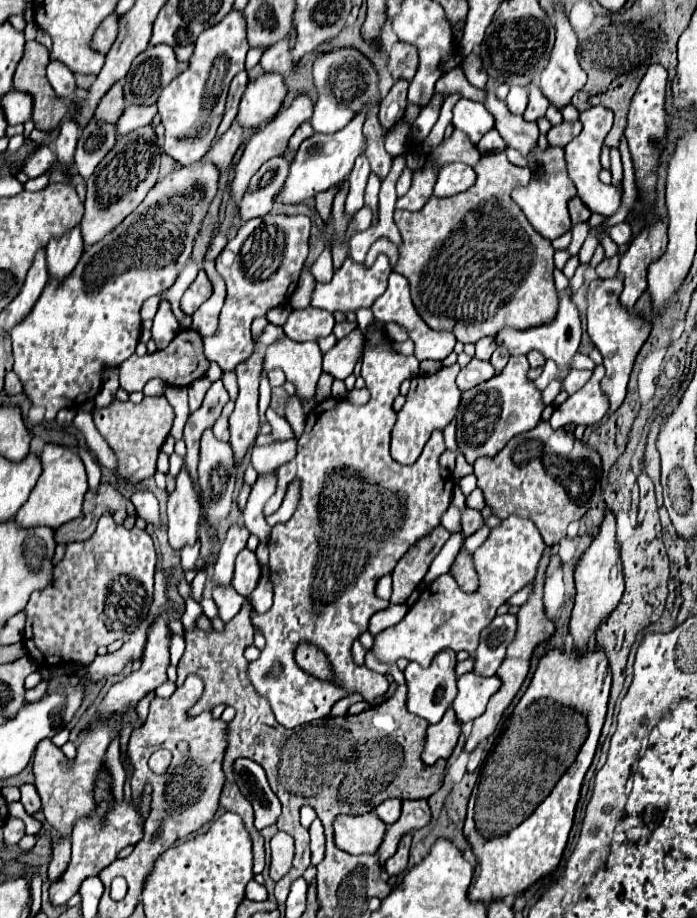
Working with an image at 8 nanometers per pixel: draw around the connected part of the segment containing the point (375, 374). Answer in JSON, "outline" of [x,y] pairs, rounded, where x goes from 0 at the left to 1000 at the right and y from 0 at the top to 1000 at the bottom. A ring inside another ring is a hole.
{"outline":[[[539,351],[539,355],[531,359],[531,364],[528,364],[528,368],[525,368],[522,390],[519,390],[519,405],[516,405],[516,410],[522,412],[522,416],[525,416],[525,420],[528,420],[528,425],[531,425],[531,429],[534,429],[531,438],[522,440],[522,442],[508,442],[508,440],[502,440],[502,438],[494,436],[494,434],[471,434],[471,436],[453,440],[453,442],[445,447],[445,451],[442,451],[439,466],[436,466],[433,475],[428,477],[425,499],[416,501],[416,503],[410,503],[410,505],[405,505],[405,508],[399,508],[399,510],[393,512],[396,519],[399,519],[396,536],[387,540],[387,545],[385,545],[382,551],[379,551],[382,562],[387,562],[390,558],[396,558],[396,556],[402,553],[402,547],[405,547],[407,540],[410,540],[413,529],[416,529],[425,521],[430,523],[430,545],[428,545],[428,553],[425,553],[422,562],[413,566],[413,571],[407,571],[407,573],[405,573],[405,571],[393,573],[393,575],[390,575],[390,582],[387,582],[387,593],[385,593],[385,597],[387,597],[387,630],[390,630],[390,634],[393,634],[393,658],[390,658],[390,662],[387,662],[382,669],[362,667],[362,671],[359,671],[359,673],[362,673],[362,682],[370,684],[370,686],[376,688],[376,693],[382,695],[382,706],[376,708],[373,717],[370,717],[367,721],[359,723],[356,734],[359,734],[359,741],[362,741],[362,745],[367,747],[367,752],[370,752],[373,756],[379,756],[379,758],[387,763],[387,769],[390,769],[390,773],[393,773],[396,784],[399,784],[405,791],[410,791],[410,793],[425,793],[425,791],[442,789],[442,786],[448,786],[448,784],[468,782],[468,780],[473,778],[476,769],[479,769],[488,760],[494,760],[502,756],[522,756],[528,763],[537,763],[537,760],[554,756],[554,752],[557,752],[557,747],[560,747],[557,739],[551,739],[548,734],[539,734],[539,732],[528,730],[525,725],[514,725],[514,723],[505,719],[505,710],[502,710],[502,708],[505,708],[505,699],[514,697],[516,691],[528,686],[528,678],[531,678],[534,669],[539,669],[542,664],[557,662],[557,656],[554,656],[554,654],[545,654],[545,651],[537,647],[539,634],[542,634],[551,625],[560,625],[560,623],[565,621],[568,612],[582,603],[582,599],[585,599],[597,588],[603,588],[603,584],[611,584],[614,580],[620,580],[620,575],[626,575],[626,573],[631,571],[631,562],[640,558],[640,553],[646,551],[646,542],[648,542],[648,516],[646,516],[640,510],[634,510],[631,503],[628,503],[631,495],[640,490],[634,471],[623,471],[623,473],[620,473],[620,477],[614,479],[611,488],[605,490],[600,503],[591,505],[591,508],[568,505],[568,503],[562,501],[562,497],[560,497],[560,471],[562,471],[562,464],[565,464],[565,460],[568,460],[568,449],[562,447],[562,438],[565,438],[565,434],[574,428],[572,424],[575,417],[582,413],[598,410],[598,406],[601,406],[603,394],[593,387],[581,388],[567,383],[562,379],[562,371],[558,370],[558,368],[554,368],[548,355],[551,355],[551,353]],[[488,549],[502,549],[502,560],[499,560],[499,556],[494,556]],[[430,699],[445,699],[445,702],[456,704],[459,708],[465,708],[465,710],[471,712],[473,723],[476,723],[479,734],[482,734],[481,743],[458,741],[428,728],[428,723],[425,723],[425,719],[422,719],[422,708],[425,708],[425,704],[428,704]],[[393,723],[402,723],[402,728],[405,728],[405,732],[399,732],[396,736],[390,736],[390,732],[387,732]]]}

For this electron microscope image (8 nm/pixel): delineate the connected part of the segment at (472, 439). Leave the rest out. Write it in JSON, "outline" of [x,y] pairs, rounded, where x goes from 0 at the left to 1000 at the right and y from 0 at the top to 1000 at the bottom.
{"outline":[[[735,388],[714,410],[663,429],[654,451],[654,481],[671,505],[680,505],[680,501],[692,497],[709,499],[732,477],[758,471],[772,462],[780,440],[775,425],[769,425],[766,416],[755,412],[755,405],[755,388]]]}

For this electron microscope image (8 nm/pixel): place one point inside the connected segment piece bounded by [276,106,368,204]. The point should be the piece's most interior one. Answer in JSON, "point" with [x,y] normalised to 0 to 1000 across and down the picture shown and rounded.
{"point":[463,174]}

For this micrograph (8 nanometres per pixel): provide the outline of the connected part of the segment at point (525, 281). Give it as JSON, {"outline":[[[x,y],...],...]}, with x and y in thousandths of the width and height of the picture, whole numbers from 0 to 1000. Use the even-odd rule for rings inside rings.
{"outline":[[[726,168],[692,170],[692,190],[683,192],[674,207],[648,216],[628,218],[620,214],[603,231],[567,229],[565,242],[574,251],[577,266],[571,268],[571,285],[562,292],[588,307],[591,331],[603,346],[620,359],[640,359],[663,375],[683,375],[694,366],[712,366],[720,357],[755,359],[778,353],[789,353],[801,340],[801,318],[795,314],[795,270],[789,261],[780,261],[755,240],[746,224],[732,216],[740,200],[758,200],[760,185],[729,176]],[[697,220],[714,220],[720,224],[692,224]],[[692,227],[692,237],[683,244],[666,244],[666,237]]]}

